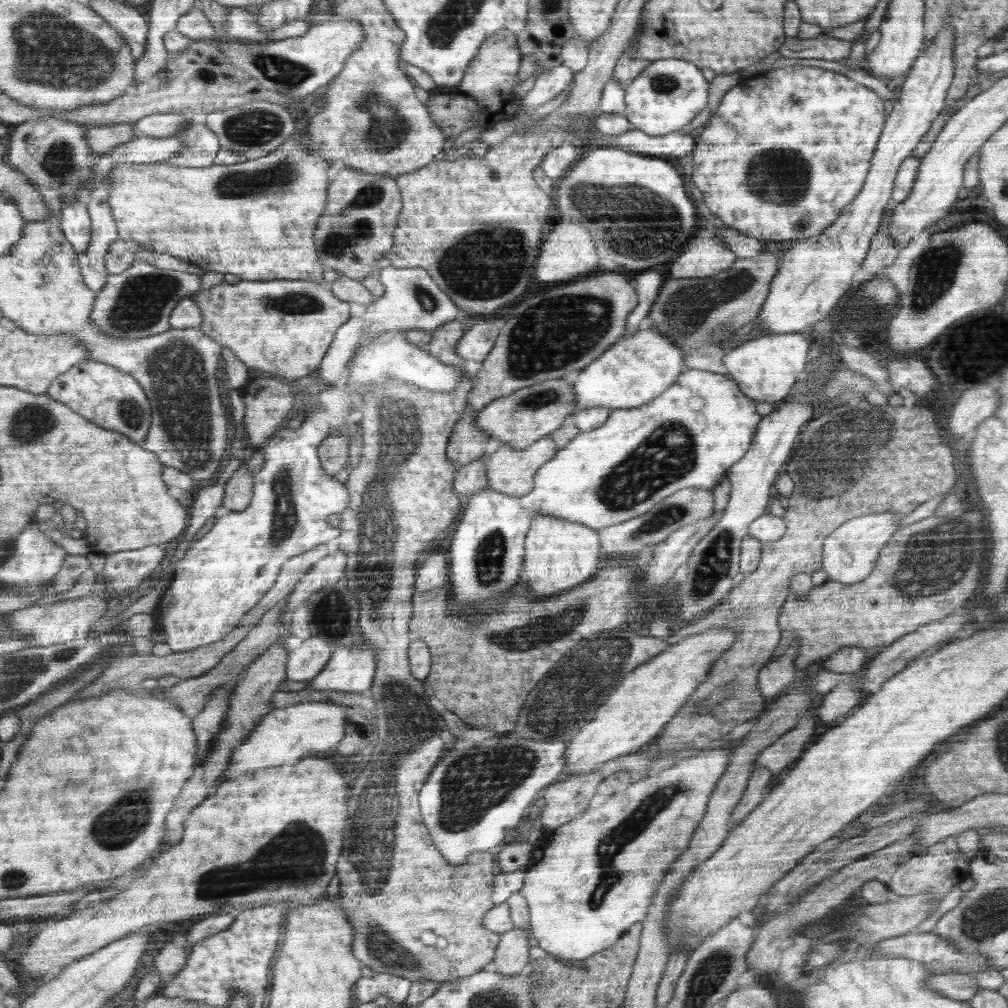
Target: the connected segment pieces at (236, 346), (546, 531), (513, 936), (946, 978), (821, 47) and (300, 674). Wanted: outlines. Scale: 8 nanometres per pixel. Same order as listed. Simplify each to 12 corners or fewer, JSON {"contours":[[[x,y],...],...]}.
{"contours":[[[311,280],[192,297],[249,369],[316,371],[349,303]],[[538,515],[524,546],[536,596],[594,578],[601,535]],[[528,928],[501,936],[493,968],[504,975],[526,972]],[[971,973],[930,975],[926,988],[967,1001],[980,991]],[[822,32],[814,38],[786,37],[782,58],[838,61],[851,42]],[[320,636],[289,651],[287,678],[312,681],[333,651]]]}

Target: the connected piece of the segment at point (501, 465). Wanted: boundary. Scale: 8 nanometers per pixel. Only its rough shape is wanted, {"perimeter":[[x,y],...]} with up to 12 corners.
{"perimeter":[[546,436],[517,449],[504,443],[486,458],[488,488],[533,491],[536,474],[557,454]]}

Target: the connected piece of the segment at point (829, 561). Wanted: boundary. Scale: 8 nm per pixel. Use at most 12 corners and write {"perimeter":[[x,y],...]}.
{"perimeter":[[904,517],[852,518],[824,538],[821,569],[840,587],[864,580]]}

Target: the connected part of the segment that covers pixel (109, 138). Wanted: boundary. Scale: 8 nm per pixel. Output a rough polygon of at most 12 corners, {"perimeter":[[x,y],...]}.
{"perimeter":[[133,124],[96,125],[86,131],[90,148],[114,151],[136,137]]}

